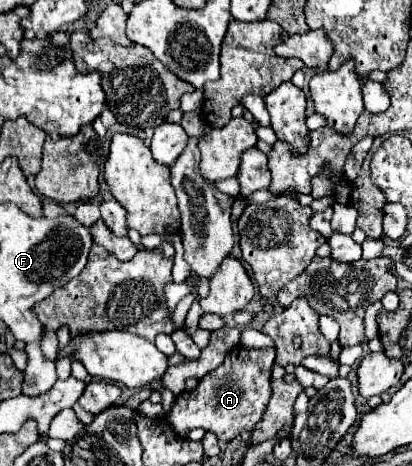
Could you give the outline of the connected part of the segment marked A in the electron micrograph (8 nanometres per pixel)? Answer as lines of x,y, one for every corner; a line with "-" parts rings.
237,345
231,353
227,353
221,367
199,379
195,391
177,395
165,419
181,437
197,427
213,431
219,441
231,441
241,433
251,433
251,429
261,421
263,411
267,409
267,403
271,399
273,361
275,349
245,349
243,345

